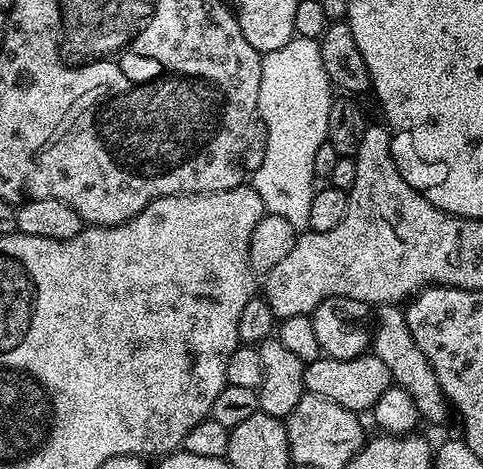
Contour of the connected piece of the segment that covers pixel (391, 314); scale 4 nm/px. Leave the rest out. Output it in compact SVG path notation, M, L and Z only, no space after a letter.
M379 304L376 305L377 325L371 328L371 352L387 365L387 370L392 383L396 387L407 390L411 398L415 398L415 406L419 410L422 421L430 420L433 424L441 424L445 415L450 415L451 409L446 400L443 390L439 386L439 378L435 378L435 370L431 362L415 346L415 338L411 338L411 330L407 330L405 321L405 310L401 304Z

